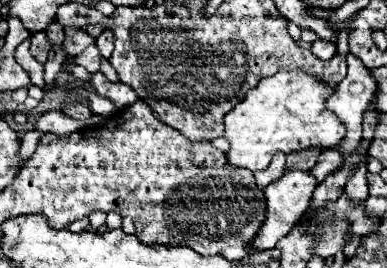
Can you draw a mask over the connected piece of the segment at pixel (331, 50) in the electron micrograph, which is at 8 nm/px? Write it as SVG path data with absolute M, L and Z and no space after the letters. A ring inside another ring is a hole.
M316 40L316 42L312 44L312 52L314 52L314 56L318 56L320 60L330 60L330 56L336 54L336 48L334 48L334 44L326 44L326 40Z

